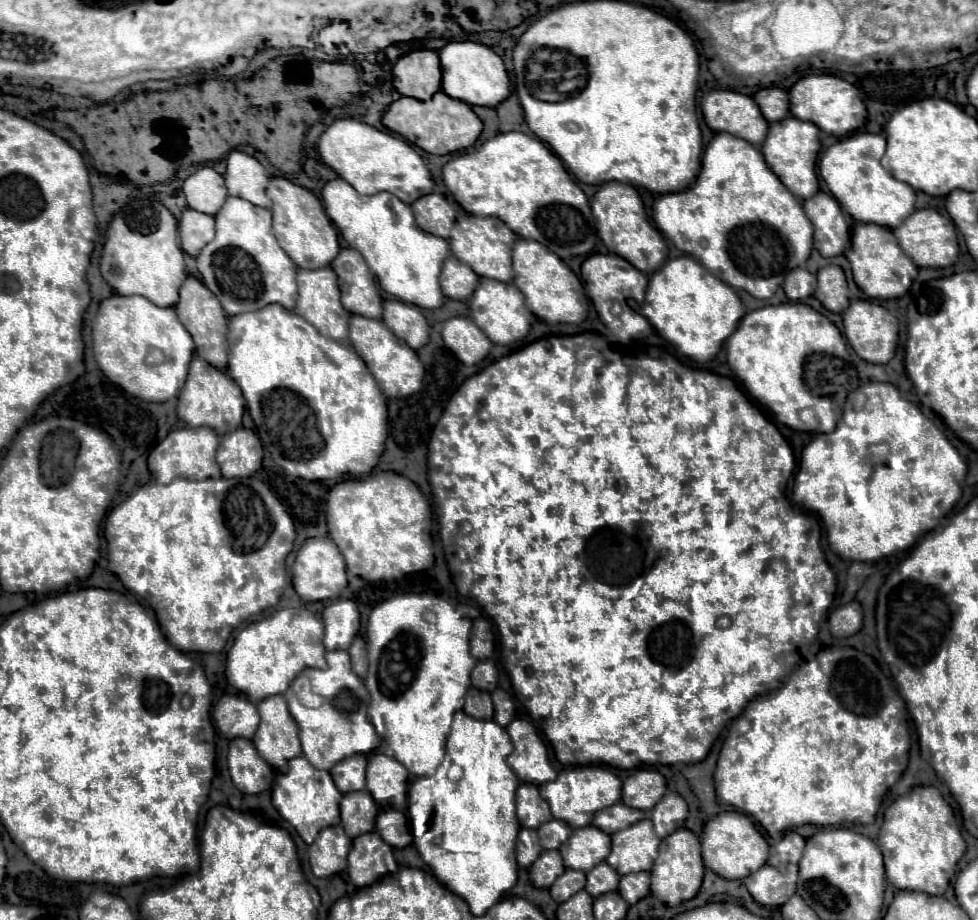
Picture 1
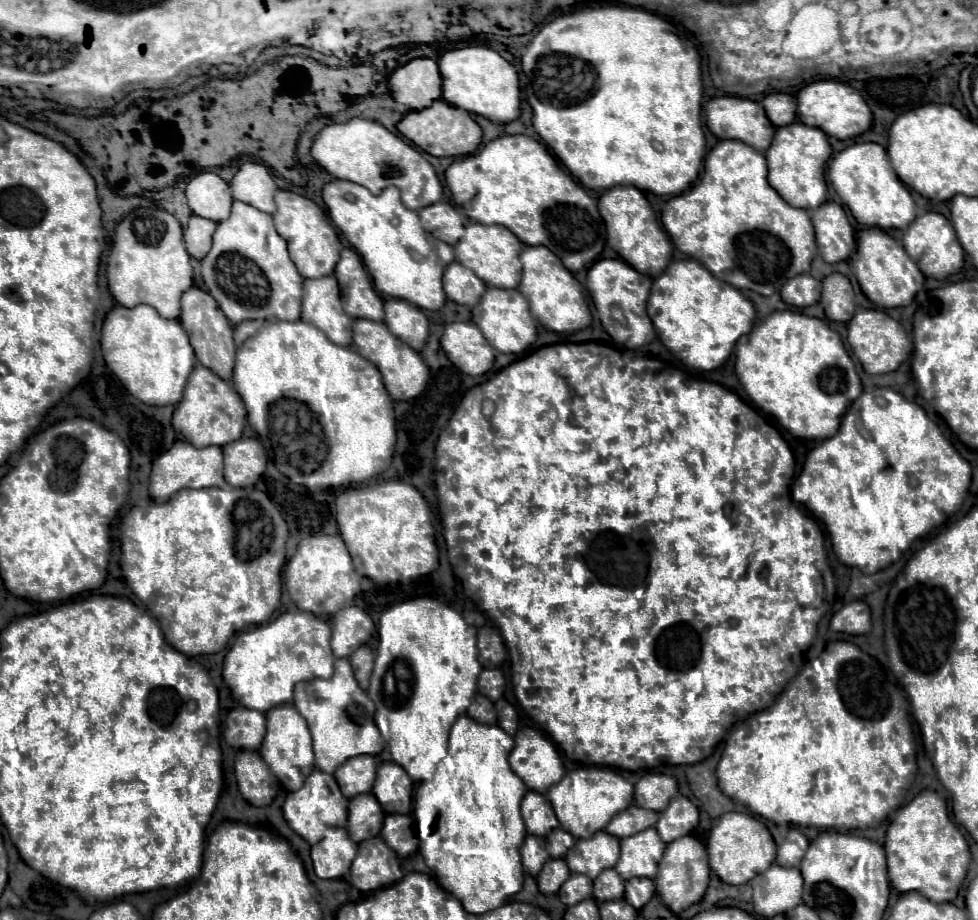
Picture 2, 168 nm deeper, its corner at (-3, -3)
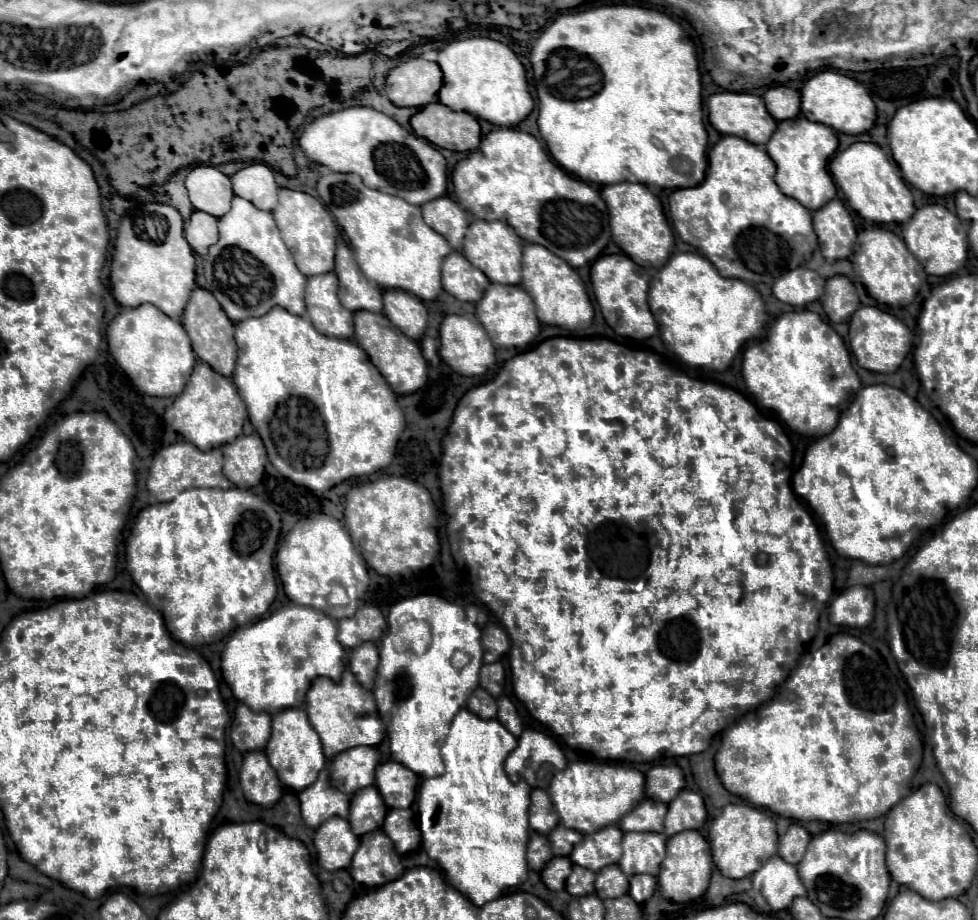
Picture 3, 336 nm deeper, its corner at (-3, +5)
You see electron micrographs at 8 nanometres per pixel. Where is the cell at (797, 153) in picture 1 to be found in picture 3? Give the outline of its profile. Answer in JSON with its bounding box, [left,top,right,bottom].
[766,115,838,211]

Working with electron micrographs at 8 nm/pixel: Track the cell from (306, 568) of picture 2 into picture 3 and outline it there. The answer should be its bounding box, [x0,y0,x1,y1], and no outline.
[276,513,370,617]

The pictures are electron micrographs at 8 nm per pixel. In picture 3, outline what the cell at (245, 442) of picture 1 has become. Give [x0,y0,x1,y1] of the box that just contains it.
[220,433,266,487]

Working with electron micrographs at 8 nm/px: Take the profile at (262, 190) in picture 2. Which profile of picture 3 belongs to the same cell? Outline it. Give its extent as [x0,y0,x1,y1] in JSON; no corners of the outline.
[230,163,278,211]

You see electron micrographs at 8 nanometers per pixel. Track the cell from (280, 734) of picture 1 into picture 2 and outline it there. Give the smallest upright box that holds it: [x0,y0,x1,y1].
[260,703,314,791]

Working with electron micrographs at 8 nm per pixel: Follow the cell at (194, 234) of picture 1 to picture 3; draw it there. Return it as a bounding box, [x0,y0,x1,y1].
[184,211,218,257]

